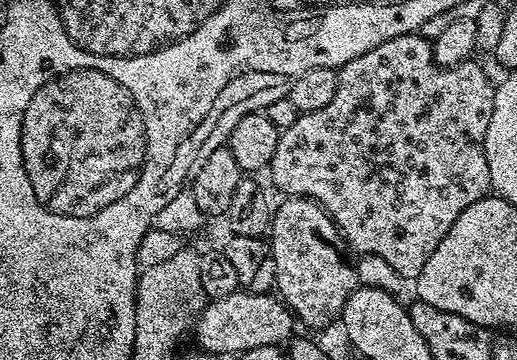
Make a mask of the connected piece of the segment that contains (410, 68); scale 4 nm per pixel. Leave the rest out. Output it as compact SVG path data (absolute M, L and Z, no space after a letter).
M413 33L399 35L390 41L382 41L382 45L374 45L366 53L346 61L337 70L338 87L334 89L334 97L330 103L317 111L306 111L297 114L296 120L283 128L272 150L272 183L288 197L303 197L312 199L324 208L325 213L334 221L340 230L345 244L352 247L360 255L377 255L392 271L397 271L402 278L414 281L418 273L422 273L422 265L430 258L430 253L438 249L438 241L450 233L450 225L458 221L458 213L474 201L485 198L489 194L492 182L490 181L490 165L486 163L486 129L490 129L490 117L494 113L496 104L497 84L488 80L488 75L476 64L476 61L465 61L453 67L439 67L432 52L432 43L423 39L423 34Z

